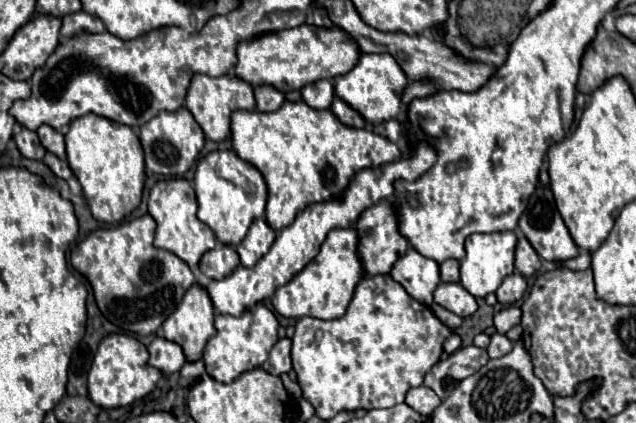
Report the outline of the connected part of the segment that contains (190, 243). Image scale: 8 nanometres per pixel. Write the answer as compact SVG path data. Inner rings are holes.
M170 178L170 180L156 182L156 186L152 188L150 198L148 198L148 212L158 224L156 236L154 236L154 246L176 254L190 268L196 268L196 262L200 262L200 256L216 246L216 236L196 216L198 202L196 202L194 188L190 186L188 180Z

